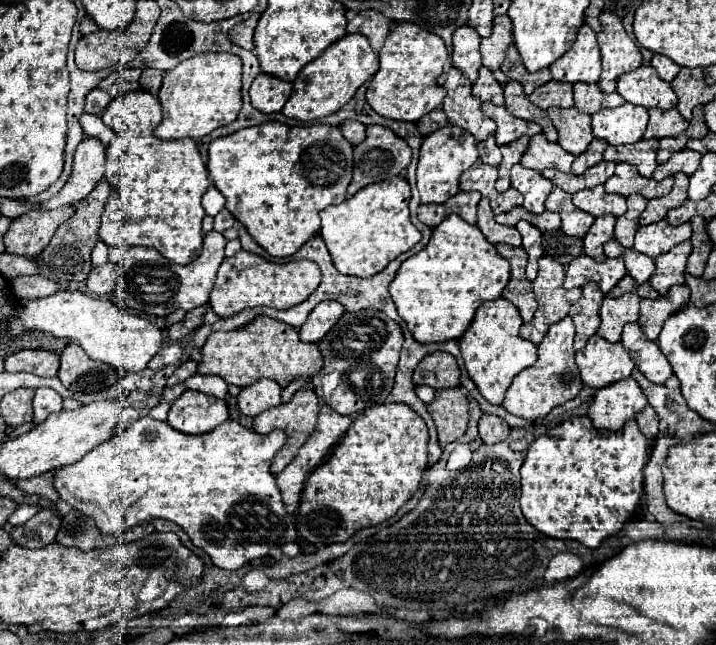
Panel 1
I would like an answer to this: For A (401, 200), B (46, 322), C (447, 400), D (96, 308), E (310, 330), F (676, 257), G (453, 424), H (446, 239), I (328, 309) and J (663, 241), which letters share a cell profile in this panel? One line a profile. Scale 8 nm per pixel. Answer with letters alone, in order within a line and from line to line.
A
B D
C G
E I
F
H
J

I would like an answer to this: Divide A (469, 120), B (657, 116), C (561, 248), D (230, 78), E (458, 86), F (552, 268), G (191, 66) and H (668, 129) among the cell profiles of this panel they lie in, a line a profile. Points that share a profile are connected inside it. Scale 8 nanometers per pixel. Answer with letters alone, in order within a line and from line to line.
A E
B H
C
D G
F

